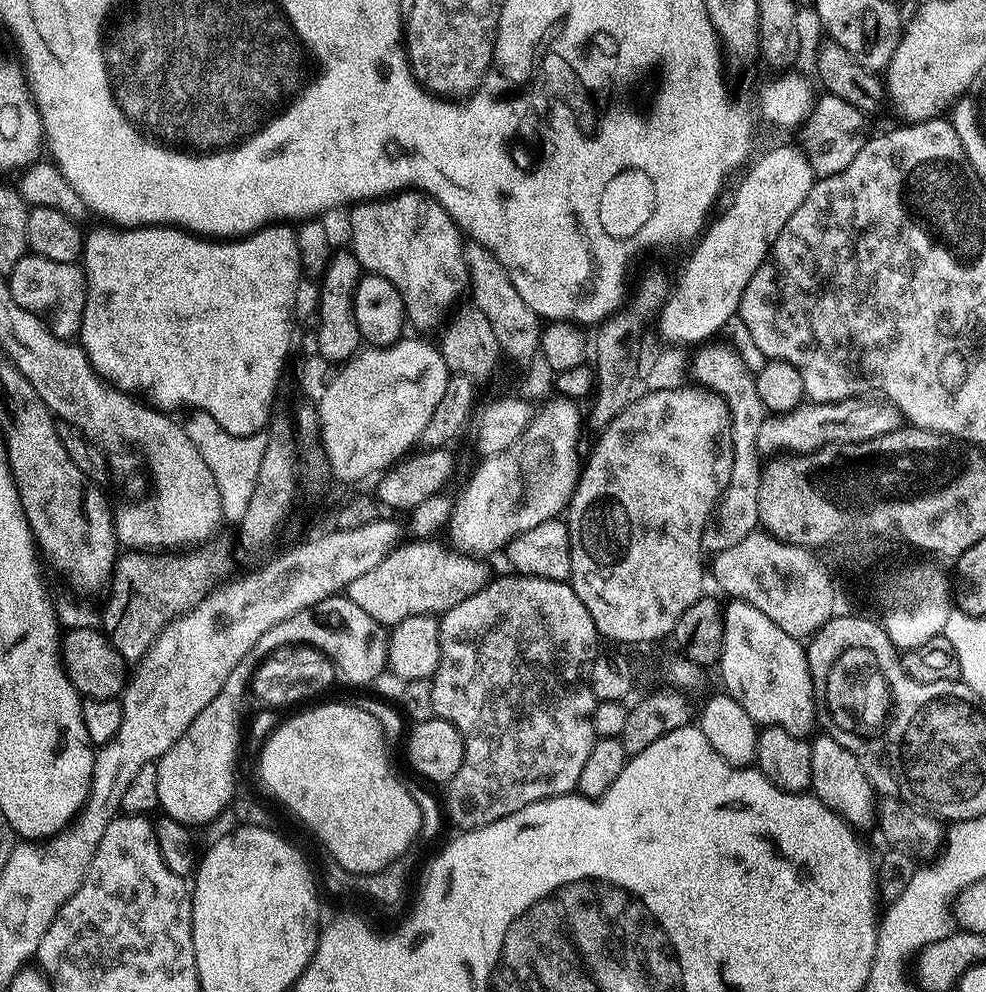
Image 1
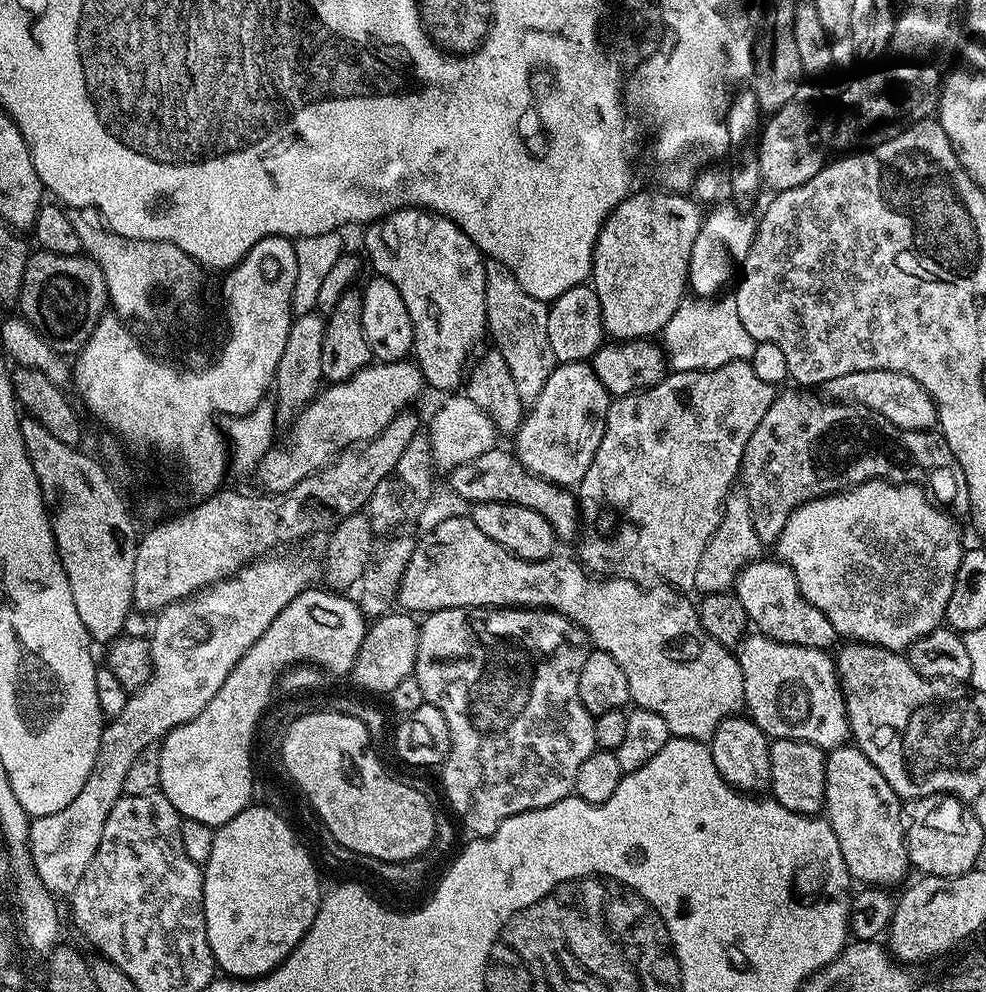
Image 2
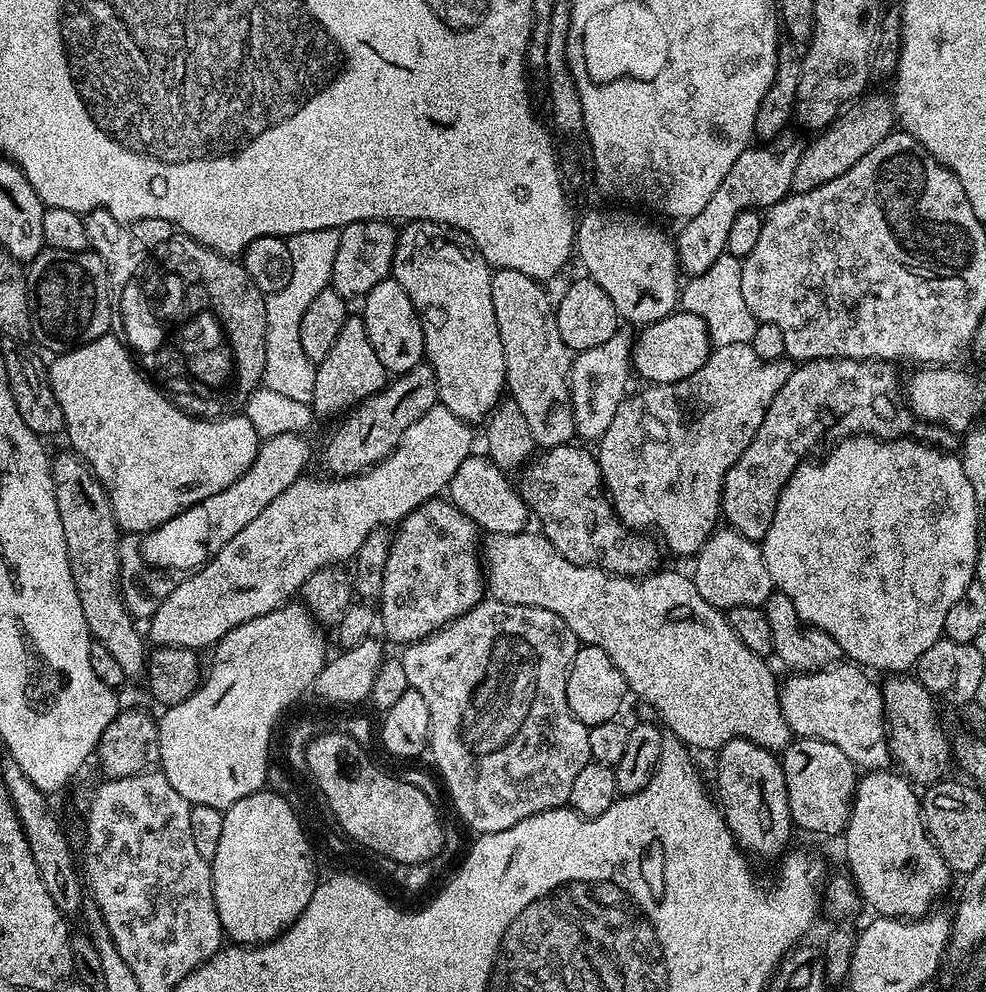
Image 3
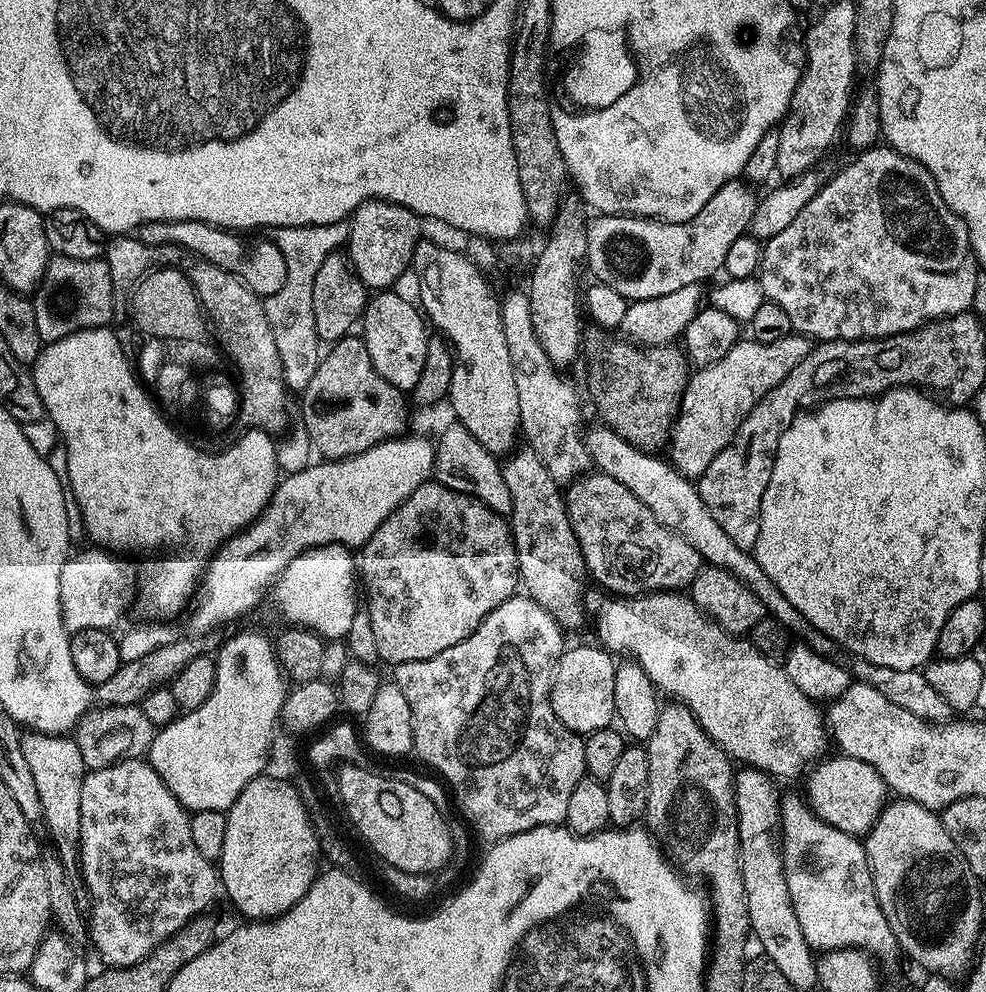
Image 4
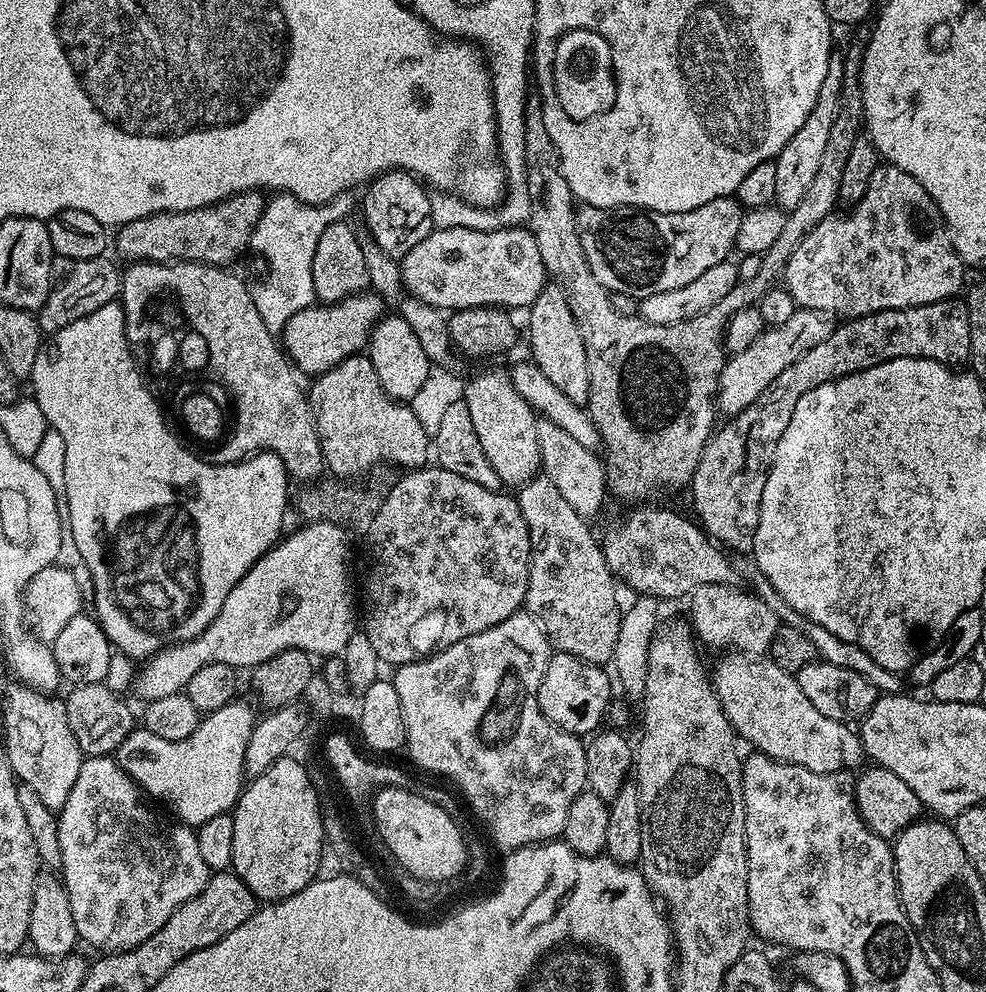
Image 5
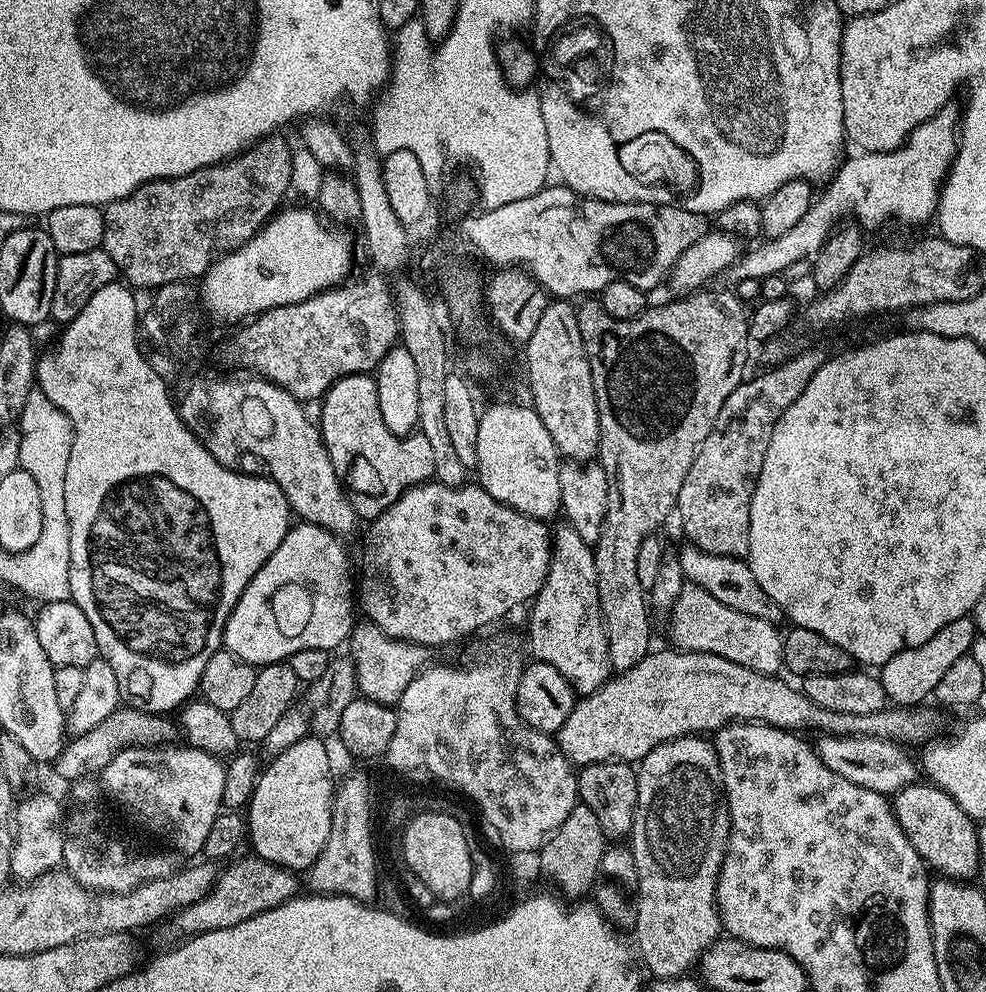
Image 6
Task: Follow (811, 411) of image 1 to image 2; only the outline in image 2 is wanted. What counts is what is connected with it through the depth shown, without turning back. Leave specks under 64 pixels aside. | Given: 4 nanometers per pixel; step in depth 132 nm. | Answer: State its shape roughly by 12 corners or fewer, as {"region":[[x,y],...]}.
{"region":[[894,370],[830,378],[829,401],[882,414],[896,430],[928,432],[936,403]]}

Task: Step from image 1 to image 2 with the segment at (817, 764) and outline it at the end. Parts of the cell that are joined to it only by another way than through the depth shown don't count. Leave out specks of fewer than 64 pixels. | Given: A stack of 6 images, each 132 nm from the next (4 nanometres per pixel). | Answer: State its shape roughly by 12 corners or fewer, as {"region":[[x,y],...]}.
{"region":[[858,747],[831,749],[823,811],[848,875],[910,872],[900,797]]}

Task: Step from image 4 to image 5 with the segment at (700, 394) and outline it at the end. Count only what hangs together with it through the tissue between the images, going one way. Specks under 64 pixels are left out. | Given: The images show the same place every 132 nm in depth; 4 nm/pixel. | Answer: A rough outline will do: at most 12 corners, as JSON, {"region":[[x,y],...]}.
{"region":[[797,308],[765,327],[720,372],[716,403],[731,418],[754,402],[833,321]]}

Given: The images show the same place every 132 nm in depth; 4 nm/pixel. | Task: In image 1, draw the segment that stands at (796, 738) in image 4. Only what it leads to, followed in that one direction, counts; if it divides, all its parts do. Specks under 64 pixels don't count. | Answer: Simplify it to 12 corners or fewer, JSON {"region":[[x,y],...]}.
{"region":[[401,543],[346,589],[394,626],[449,612],[486,587],[483,559]]}

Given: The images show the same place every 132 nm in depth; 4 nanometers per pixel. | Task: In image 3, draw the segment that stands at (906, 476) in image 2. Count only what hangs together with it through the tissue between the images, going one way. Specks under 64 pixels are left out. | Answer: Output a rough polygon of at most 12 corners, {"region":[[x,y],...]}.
{"region":[[806,360],[724,475],[727,527],[757,542],[833,428],[889,435],[895,363]]}

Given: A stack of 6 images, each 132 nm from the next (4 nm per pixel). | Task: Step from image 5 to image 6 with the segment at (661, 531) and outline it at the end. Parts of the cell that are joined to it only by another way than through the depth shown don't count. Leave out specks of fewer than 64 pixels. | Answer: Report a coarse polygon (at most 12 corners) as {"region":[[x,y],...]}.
{"region":[[690,543],[678,555],[685,581],[718,602],[777,623],[780,607],[739,556]]}

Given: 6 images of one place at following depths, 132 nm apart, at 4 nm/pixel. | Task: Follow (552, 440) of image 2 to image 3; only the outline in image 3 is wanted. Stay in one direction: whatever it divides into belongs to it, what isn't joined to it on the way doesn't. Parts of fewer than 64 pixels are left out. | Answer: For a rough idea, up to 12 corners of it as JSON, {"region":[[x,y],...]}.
{"region":[[633,337],[575,353],[576,436],[599,441],[626,398]]}

